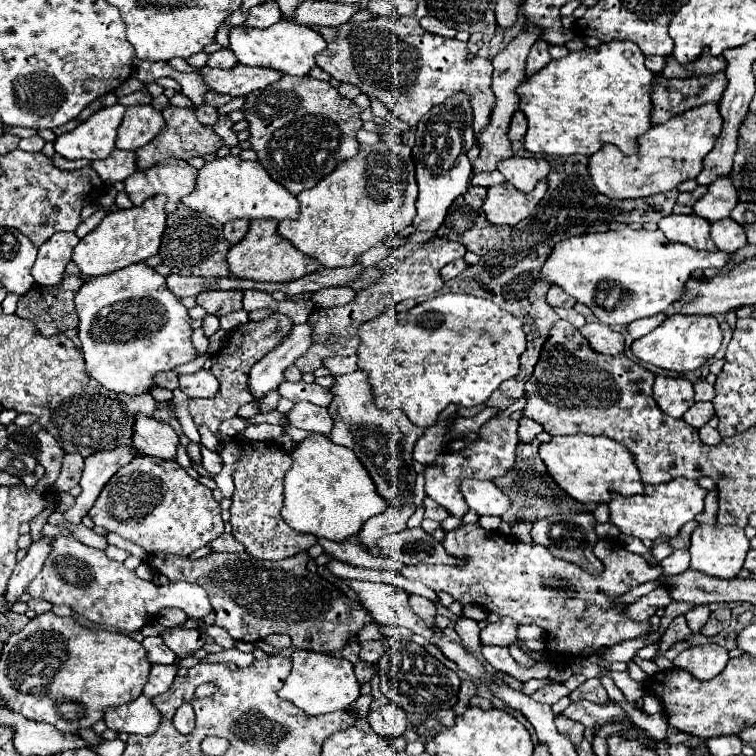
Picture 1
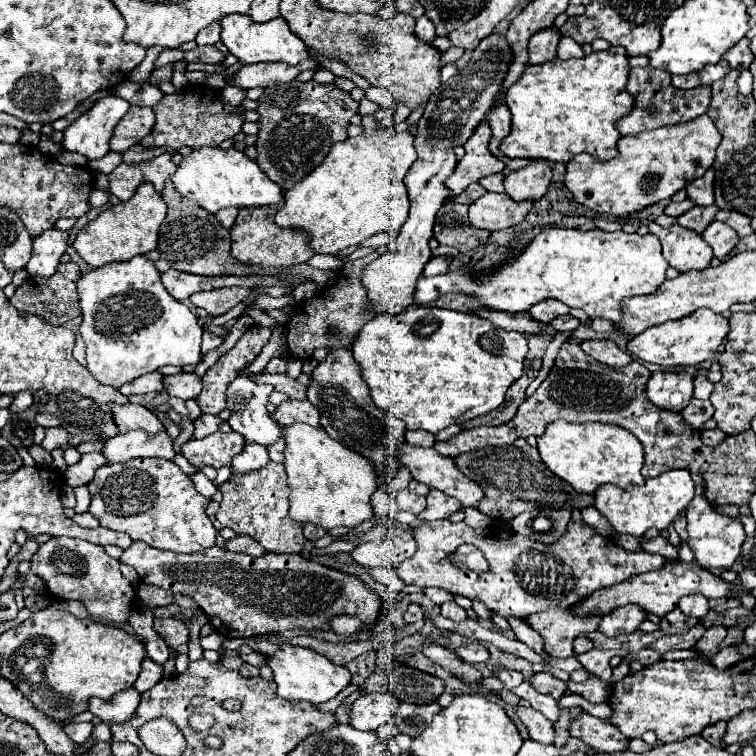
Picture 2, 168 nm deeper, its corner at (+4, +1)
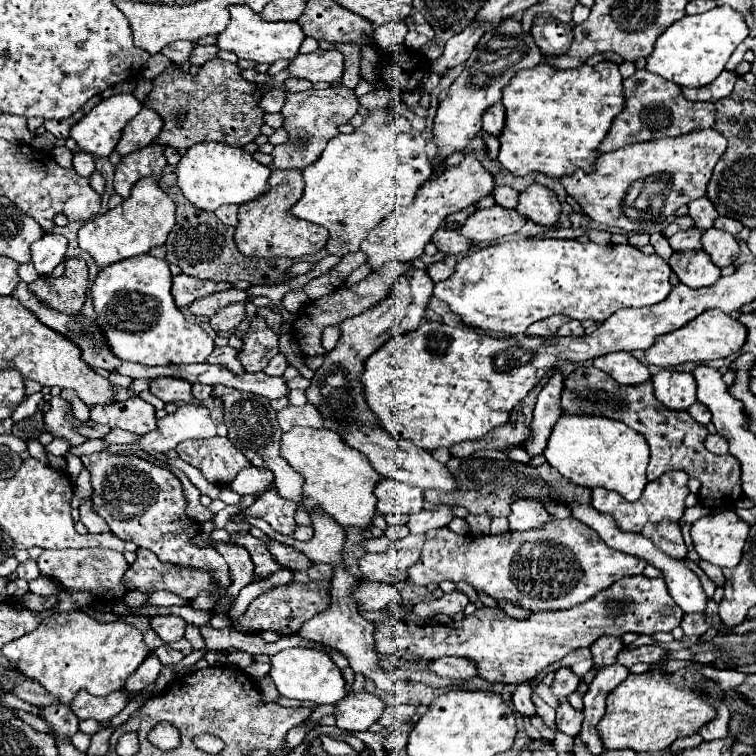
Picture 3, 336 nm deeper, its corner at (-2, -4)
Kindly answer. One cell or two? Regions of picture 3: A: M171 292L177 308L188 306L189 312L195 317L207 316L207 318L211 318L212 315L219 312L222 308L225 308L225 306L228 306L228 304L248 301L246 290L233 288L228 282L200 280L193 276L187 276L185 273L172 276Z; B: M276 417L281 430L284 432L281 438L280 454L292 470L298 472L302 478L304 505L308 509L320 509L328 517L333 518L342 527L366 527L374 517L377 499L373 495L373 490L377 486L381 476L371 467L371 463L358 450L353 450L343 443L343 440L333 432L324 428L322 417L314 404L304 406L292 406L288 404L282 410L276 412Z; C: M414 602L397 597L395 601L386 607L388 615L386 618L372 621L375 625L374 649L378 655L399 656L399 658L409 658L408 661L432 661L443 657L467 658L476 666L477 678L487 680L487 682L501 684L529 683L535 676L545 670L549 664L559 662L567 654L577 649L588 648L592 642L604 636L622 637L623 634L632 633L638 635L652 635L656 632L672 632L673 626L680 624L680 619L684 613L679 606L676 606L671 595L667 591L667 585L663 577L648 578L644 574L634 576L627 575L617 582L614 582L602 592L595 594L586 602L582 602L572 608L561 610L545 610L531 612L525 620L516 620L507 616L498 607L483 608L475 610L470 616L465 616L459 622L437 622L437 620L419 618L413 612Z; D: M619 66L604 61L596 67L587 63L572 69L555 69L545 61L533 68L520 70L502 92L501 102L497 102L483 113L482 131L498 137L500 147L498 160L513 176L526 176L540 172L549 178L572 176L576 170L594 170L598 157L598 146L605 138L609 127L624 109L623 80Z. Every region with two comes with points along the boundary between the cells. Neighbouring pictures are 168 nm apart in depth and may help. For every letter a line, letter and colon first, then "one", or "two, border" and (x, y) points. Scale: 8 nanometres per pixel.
A: two, border (231, 287), (198, 297), (188, 307)
B: two, border (323, 427), (295, 425), (284, 433)
C: one
D: two, border (501, 101), (504, 123), (498, 136)

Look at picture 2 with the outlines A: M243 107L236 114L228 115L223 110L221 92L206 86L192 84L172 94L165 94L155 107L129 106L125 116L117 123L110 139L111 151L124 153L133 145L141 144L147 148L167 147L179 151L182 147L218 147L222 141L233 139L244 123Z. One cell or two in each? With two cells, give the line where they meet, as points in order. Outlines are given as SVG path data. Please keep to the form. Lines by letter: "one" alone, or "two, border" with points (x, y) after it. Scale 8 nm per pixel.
A: two, border (153, 108), (152, 110), (155, 115), (154, 123), (150, 132), (140, 143)

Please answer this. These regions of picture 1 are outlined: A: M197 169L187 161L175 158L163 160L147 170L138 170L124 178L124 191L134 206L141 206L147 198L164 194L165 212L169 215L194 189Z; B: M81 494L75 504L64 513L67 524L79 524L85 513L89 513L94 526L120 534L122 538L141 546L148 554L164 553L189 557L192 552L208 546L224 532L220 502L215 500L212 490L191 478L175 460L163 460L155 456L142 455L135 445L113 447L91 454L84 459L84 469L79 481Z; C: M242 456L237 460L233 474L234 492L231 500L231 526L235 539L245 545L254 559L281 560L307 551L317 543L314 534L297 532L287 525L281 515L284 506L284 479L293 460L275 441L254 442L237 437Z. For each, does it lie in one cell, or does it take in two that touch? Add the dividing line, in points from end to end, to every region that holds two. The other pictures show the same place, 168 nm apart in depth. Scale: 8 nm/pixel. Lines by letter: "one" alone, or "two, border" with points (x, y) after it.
A: one
B: two, border (141, 455), (137, 455), (123, 465), (104, 484), (88, 512)
C: one

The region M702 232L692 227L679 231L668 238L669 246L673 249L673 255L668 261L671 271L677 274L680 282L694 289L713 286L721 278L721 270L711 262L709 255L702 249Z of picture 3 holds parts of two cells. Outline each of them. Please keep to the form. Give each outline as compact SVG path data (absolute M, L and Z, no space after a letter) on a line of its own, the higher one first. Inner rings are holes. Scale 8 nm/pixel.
M692 227L688 230L679 231L668 238L669 246L673 252L702 249L702 232Z
M703 249L673 252L668 263L680 282L689 288L708 288L722 276L720 268L711 262Z

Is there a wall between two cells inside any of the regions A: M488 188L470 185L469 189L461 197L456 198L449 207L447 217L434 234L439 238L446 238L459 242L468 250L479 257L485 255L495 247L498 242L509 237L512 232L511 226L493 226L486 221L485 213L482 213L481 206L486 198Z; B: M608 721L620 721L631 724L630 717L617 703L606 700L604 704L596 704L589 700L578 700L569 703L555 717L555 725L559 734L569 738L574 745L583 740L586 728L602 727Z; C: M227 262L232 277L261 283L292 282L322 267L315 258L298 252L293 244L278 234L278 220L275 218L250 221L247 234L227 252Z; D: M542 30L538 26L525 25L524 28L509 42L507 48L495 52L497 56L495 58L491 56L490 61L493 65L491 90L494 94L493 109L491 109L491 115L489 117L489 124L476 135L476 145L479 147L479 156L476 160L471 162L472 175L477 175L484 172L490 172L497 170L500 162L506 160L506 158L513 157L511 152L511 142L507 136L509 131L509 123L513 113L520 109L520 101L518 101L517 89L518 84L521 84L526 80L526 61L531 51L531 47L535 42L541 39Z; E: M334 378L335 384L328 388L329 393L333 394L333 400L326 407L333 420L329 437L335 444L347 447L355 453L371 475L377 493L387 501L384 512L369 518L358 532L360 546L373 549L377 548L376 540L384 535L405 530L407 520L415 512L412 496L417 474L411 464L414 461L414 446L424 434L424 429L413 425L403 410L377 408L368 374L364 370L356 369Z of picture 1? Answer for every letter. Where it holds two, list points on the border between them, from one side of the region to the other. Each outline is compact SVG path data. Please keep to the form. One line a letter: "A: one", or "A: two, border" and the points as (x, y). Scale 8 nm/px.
A: one
B: two, border (560, 713), (573, 719), (586, 726)
C: one
D: one
E: one

